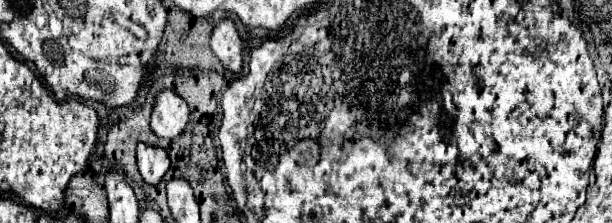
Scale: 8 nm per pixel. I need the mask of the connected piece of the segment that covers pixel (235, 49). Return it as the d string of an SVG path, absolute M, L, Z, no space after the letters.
M230 18L220 20L212 28L210 46L212 46L214 54L220 58L220 62L224 64L224 68L228 68L236 74L242 72L242 42L240 42L236 26Z

